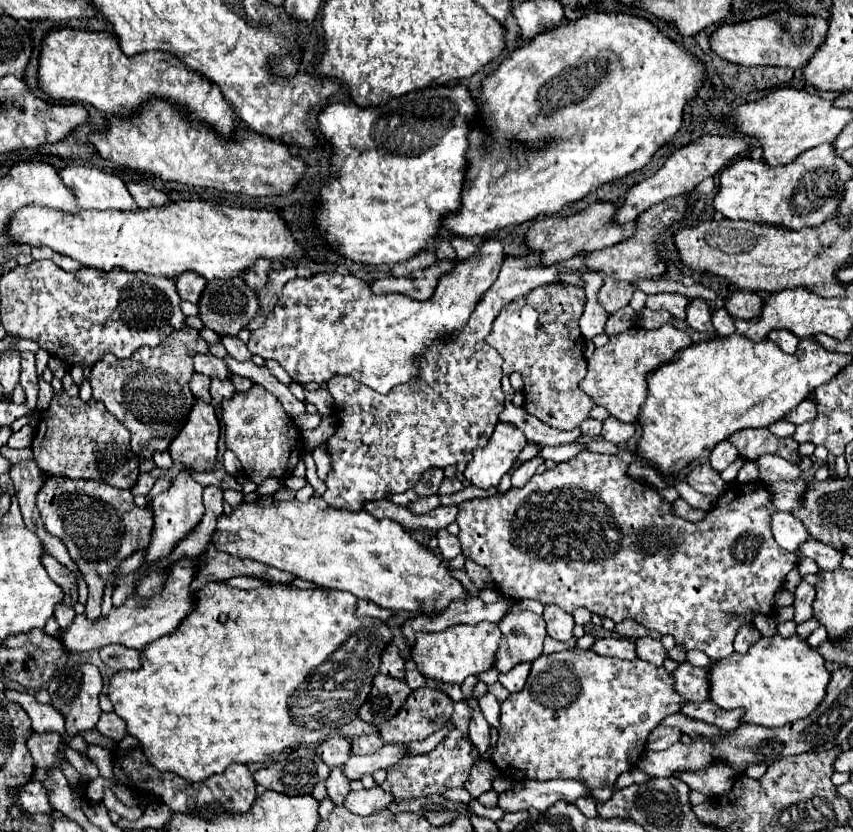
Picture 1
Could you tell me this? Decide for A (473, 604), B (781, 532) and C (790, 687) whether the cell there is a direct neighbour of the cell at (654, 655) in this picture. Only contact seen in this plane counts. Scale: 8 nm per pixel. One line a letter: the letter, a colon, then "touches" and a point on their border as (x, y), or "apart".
A: apart
B: apart
C: apart

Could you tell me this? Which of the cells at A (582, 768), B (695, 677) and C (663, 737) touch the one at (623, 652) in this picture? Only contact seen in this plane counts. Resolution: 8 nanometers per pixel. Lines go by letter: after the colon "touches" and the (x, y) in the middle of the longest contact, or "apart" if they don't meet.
A: touches (611, 656)
B: apart
C: apart

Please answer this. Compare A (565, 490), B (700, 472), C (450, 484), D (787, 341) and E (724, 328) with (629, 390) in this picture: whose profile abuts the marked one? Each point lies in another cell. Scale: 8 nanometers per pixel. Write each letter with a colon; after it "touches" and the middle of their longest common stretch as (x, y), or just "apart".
A: apart
B: apart
C: apart
D: apart
E: apart

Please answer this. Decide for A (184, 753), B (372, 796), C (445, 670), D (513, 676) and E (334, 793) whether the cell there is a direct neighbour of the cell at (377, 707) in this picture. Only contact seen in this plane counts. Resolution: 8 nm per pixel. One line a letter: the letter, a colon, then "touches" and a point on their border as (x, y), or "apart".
A: touches (368, 695)
B: apart
C: apart
D: apart
E: apart

